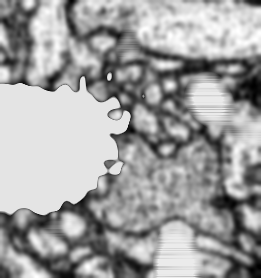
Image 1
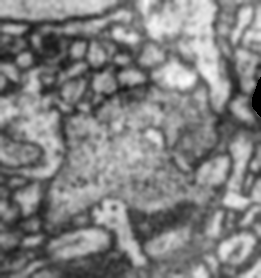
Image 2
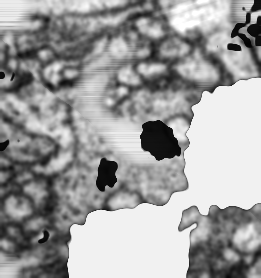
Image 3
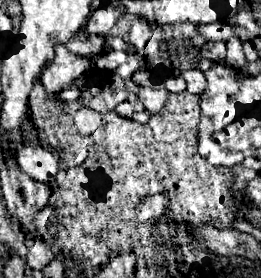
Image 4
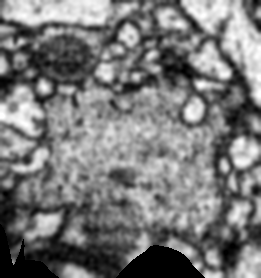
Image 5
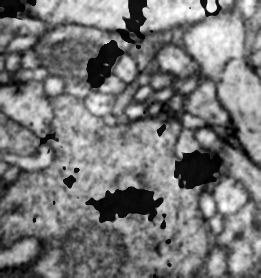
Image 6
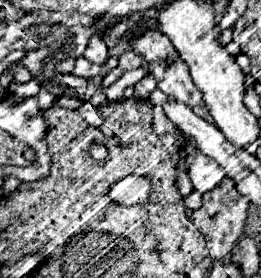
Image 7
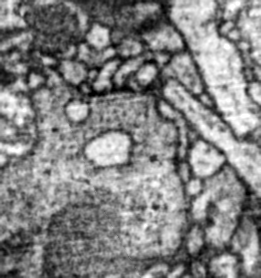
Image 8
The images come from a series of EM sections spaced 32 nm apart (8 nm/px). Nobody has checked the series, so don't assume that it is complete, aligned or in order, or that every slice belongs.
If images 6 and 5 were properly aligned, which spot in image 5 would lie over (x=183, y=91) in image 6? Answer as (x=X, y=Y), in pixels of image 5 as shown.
(x=187, y=52)

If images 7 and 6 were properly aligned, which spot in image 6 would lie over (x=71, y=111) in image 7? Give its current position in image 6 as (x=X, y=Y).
(x=74, y=100)

